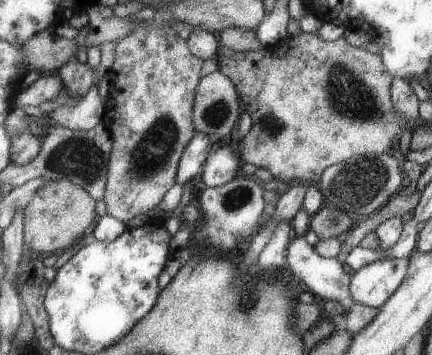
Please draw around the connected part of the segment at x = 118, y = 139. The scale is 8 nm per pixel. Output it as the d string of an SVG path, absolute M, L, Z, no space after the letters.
M140 27L117 43L113 64L116 94L104 99L104 118L102 122L112 137L108 176L104 200L108 214L122 223L139 214L146 214L157 207L166 193L176 185L178 165L186 145L190 143L195 130L193 127L194 99L197 87L203 80L203 61L194 57L187 41L179 37L179 28L152 29Z

